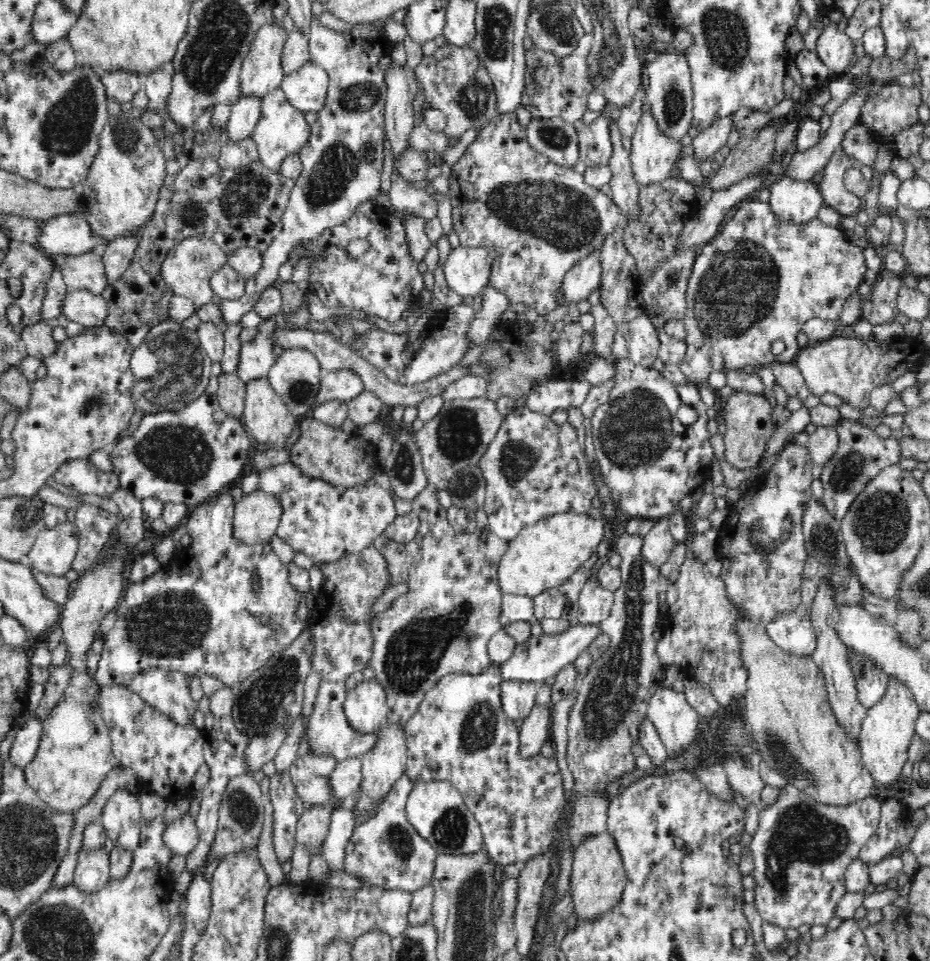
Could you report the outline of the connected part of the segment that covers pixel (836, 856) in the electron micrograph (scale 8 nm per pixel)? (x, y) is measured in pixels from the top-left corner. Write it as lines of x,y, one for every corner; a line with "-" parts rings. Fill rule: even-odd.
790,783
778,789
776,800
759,809
758,827
751,836
750,856
754,870
750,874
756,882
753,904
764,920
783,929
797,929
801,924
826,925
835,917
836,903
847,893
844,888
847,866
858,859
860,849
878,830
882,802
873,793
853,803
830,805
816,800

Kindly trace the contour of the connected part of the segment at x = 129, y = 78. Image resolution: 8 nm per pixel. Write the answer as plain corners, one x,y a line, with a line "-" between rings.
114,69
100,77
104,84
107,96
123,104
132,100
134,95
142,88
144,78
131,72
130,69

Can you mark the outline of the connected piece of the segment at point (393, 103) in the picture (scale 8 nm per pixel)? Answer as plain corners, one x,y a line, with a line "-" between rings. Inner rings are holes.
392,64
384,71
386,81
385,102
385,138
392,147
392,157
396,158
404,150
408,150
407,136
414,119
414,100
419,90
415,73
408,66

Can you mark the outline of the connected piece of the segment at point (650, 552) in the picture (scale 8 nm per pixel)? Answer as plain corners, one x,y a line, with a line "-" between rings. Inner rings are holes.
668,518
656,520
655,528
643,538
642,557
644,561
660,570
669,560
674,545

